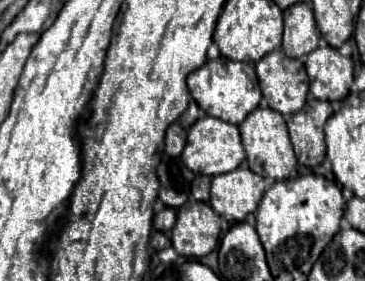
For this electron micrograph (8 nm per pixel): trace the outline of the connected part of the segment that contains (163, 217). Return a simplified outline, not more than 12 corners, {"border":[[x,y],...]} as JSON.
{"border":[[164,208],[154,218],[154,228],[170,232],[176,222],[172,208]]}

